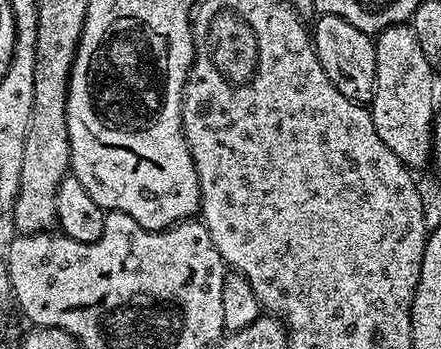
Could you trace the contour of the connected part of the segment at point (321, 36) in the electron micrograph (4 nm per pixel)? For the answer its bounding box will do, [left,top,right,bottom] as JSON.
[312,16,375,105]

